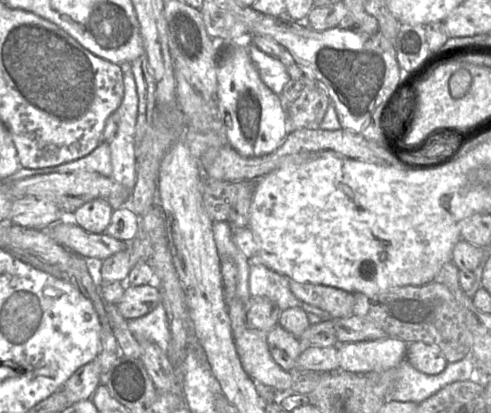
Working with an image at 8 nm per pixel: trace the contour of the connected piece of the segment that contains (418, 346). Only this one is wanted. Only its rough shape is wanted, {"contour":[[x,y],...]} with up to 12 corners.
{"contour":[[408,344],[406,360],[427,375],[448,364],[439,346]]}

